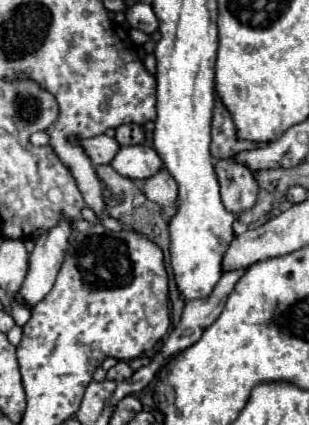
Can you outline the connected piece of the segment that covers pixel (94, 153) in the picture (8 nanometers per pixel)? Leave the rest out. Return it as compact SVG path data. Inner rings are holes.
M98 135L92 139L80 141L80 145L86 149L92 165L108 165L114 159L114 153L118 153L120 149L116 139L108 135Z

